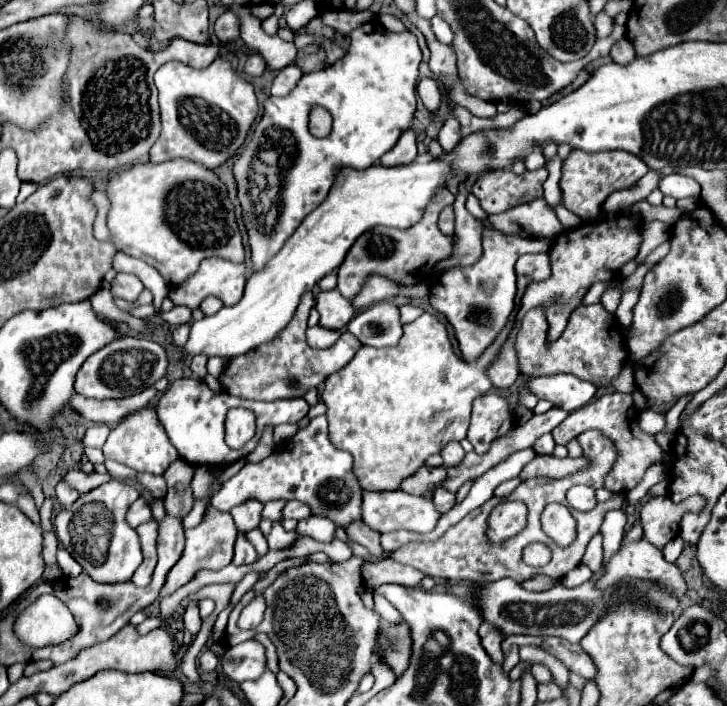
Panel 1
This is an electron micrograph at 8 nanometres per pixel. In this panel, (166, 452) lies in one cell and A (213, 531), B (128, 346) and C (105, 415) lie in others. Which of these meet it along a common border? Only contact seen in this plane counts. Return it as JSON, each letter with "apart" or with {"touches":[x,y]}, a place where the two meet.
{"A":"apart","B":"apart","C":{"touches":[131,414]}}

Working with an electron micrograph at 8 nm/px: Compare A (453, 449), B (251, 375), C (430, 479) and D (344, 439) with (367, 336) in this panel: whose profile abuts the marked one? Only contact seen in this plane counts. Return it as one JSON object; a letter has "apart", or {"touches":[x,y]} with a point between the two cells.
{"A":"apart","B":{"touches":[354,335]},"C":"apart","D":{"touches":[386,346]}}

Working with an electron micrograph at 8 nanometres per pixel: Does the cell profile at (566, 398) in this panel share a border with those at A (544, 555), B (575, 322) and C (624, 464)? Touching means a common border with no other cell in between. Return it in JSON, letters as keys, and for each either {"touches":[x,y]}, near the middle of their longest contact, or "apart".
{"A":"apart","B":{"touches":[567,373]},"C":{"touches":[583,406]}}

